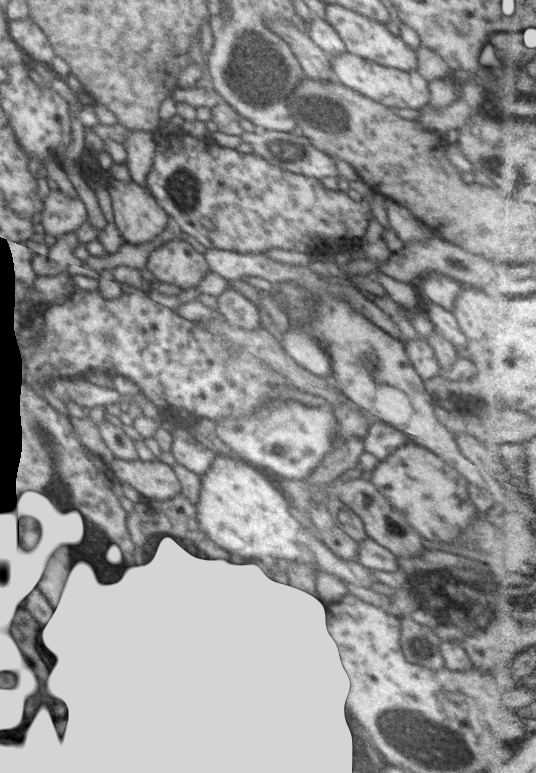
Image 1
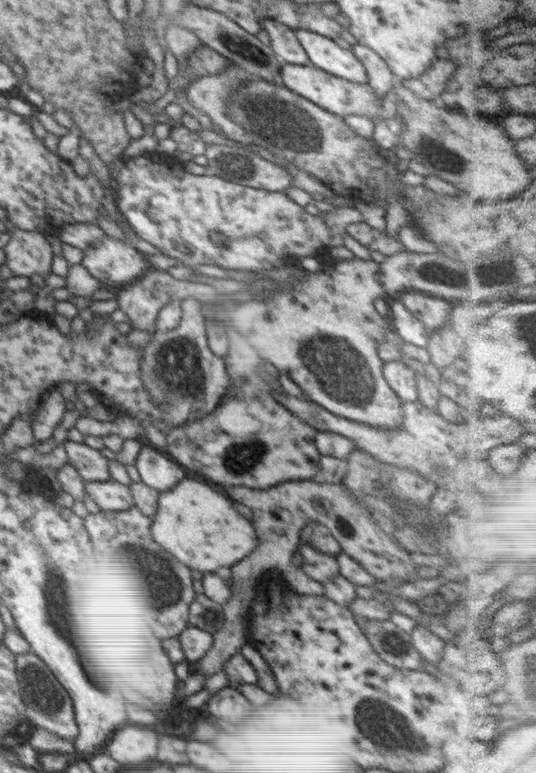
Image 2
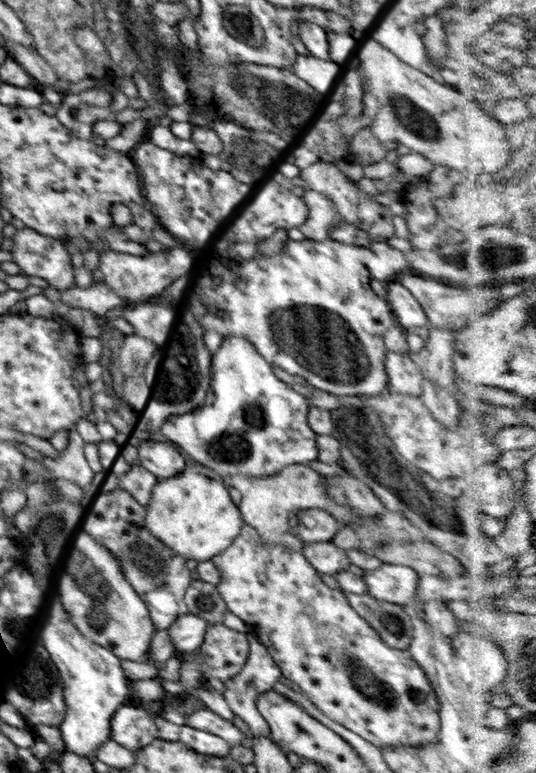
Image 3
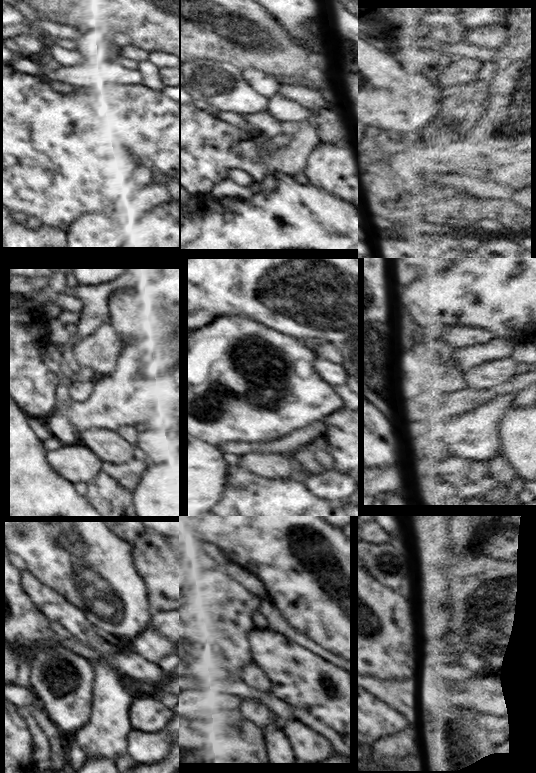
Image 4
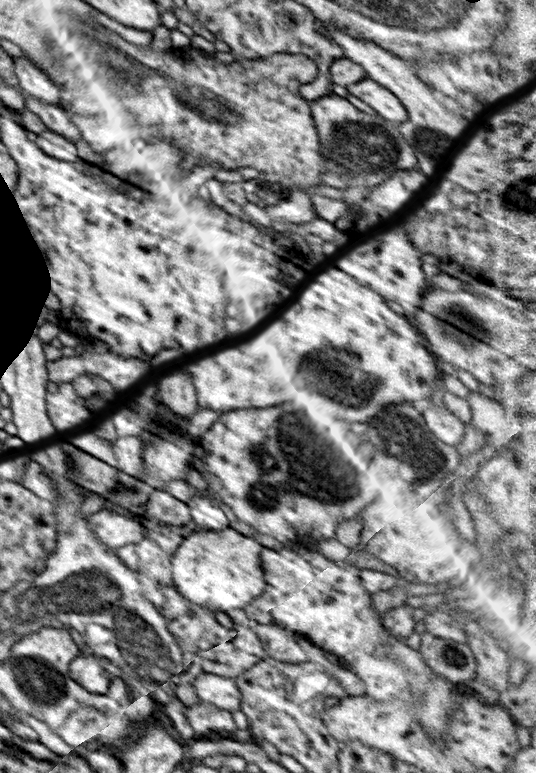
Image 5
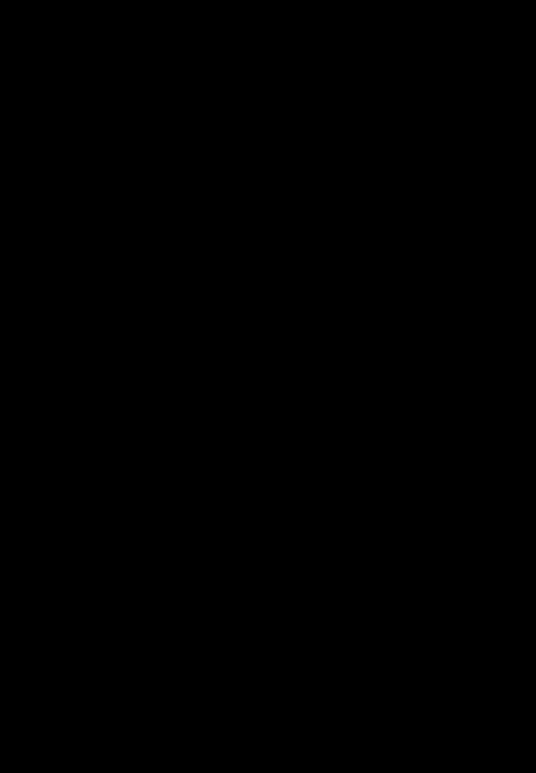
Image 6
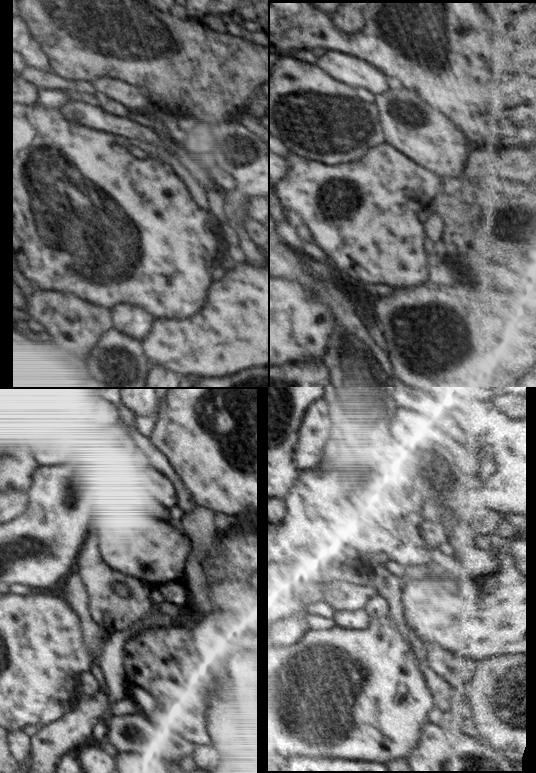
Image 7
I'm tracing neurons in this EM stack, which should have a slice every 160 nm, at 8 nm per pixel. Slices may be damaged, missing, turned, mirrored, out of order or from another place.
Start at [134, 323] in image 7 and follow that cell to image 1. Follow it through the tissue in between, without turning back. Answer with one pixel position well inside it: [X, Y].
[140, 221]

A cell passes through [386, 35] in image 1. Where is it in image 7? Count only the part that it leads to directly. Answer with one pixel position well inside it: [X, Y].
[351, 71]

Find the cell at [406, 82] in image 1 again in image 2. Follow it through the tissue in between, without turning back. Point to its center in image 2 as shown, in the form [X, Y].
[340, 97]

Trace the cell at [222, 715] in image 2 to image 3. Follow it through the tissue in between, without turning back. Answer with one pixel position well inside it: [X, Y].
[260, 673]

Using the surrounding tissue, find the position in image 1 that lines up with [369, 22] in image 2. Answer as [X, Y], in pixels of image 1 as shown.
[410, 11]

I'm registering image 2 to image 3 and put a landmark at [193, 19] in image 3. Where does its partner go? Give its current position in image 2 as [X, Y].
[177, 25]

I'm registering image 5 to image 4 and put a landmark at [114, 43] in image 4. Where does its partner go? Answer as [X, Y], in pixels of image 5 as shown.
[186, 155]

